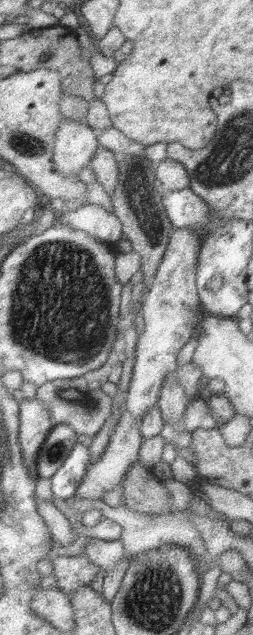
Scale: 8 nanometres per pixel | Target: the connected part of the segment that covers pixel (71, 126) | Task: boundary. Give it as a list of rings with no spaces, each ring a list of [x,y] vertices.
[[[61,117],[61,125],[55,133],[53,163],[61,173],[75,173],[89,165],[99,147],[99,137],[93,127],[77,119]]]

